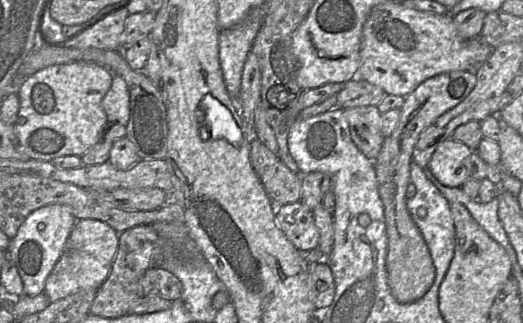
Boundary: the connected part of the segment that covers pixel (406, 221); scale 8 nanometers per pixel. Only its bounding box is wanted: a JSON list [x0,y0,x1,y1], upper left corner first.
[373,71,476,303]

